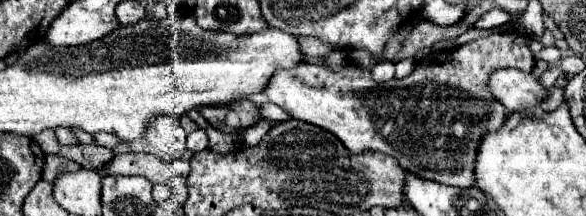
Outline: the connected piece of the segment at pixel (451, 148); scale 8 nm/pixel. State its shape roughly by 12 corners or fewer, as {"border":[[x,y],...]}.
{"border":[[493,32],[375,82],[313,62],[263,94],[353,154],[473,186],[507,110],[497,68],[531,72],[529,34]]}

